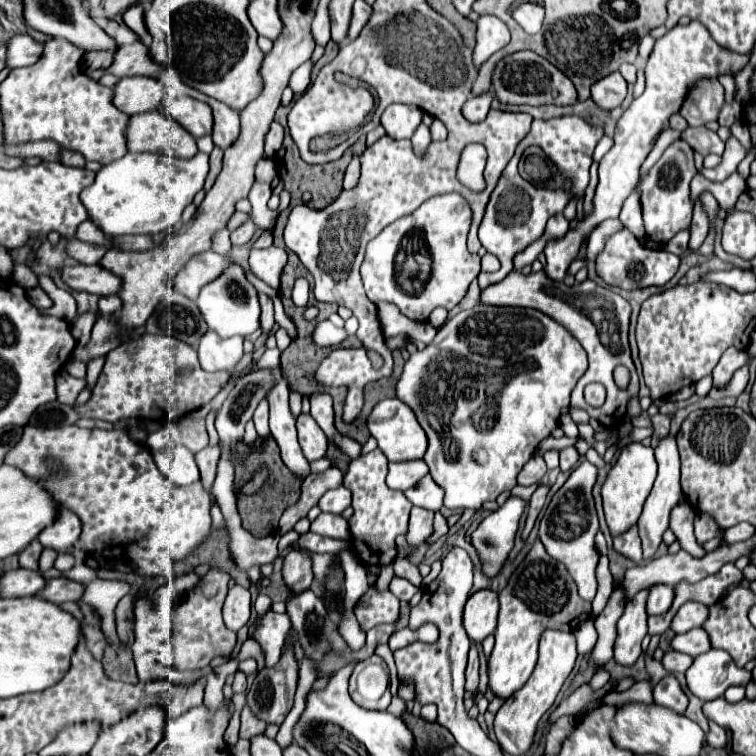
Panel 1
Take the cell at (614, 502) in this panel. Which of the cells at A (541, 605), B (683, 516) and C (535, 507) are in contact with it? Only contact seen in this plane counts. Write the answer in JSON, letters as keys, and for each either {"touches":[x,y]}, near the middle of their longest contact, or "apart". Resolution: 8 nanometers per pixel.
{"A":"apart","B":"apart","C":"apart"}

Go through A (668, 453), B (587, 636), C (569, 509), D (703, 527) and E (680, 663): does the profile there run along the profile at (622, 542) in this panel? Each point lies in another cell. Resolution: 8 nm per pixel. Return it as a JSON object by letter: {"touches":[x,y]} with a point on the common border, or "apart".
{"A":{"touches":[640,541]},"B":"apart","C":"apart","D":"apart","E":"apart"}

